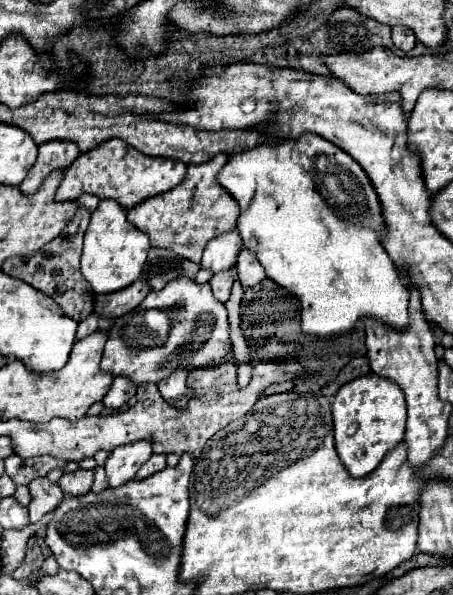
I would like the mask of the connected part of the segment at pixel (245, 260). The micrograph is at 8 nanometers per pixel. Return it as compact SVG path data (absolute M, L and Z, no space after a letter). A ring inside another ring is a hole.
M244 249L238 255L238 275L240 275L240 283L242 287L252 287L256 283L260 283L262 279L266 279L266 271L260 265L260 261L256 261L256 257L252 257L252 253L248 253L248 249Z

